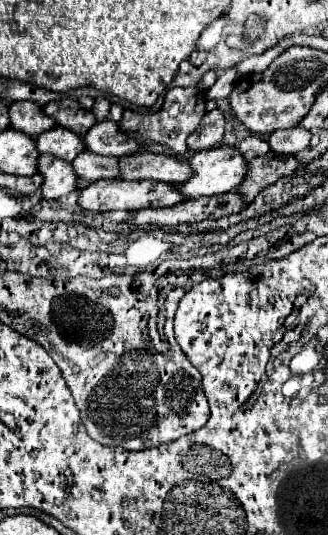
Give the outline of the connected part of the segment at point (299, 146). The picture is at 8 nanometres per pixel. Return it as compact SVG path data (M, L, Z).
M296 125L292 129L274 131L268 139L268 145L270 151L274 151L276 155L294 155L308 147L310 137L312 137L310 131L304 131L300 125Z

